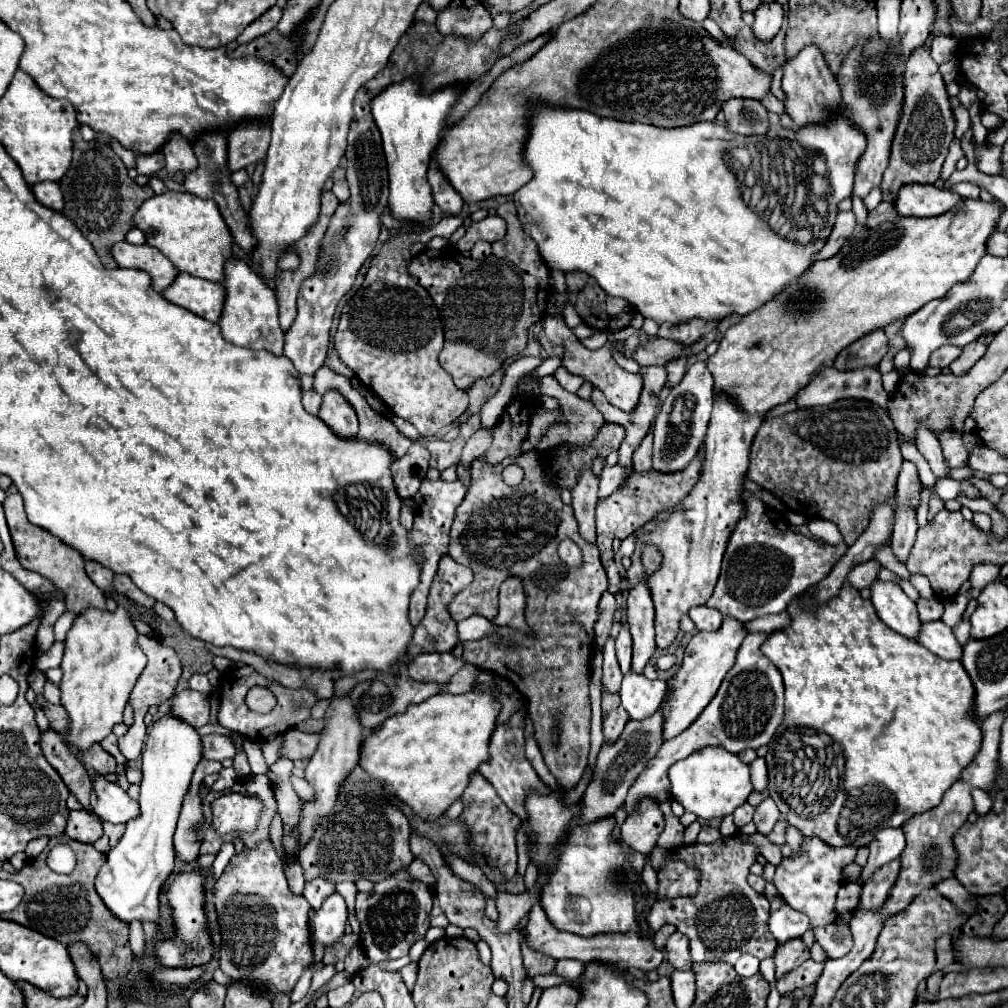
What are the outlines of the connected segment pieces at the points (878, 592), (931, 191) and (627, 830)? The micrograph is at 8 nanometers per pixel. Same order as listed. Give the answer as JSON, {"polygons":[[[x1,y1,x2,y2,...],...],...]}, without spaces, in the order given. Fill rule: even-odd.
{"polygons":[[[877,578,869,590,877,616,895,632,915,640,921,626,915,602,907,598,907,594,895,582,885,582]],[[907,184,899,190,895,200,895,210,901,216,913,218,933,218,941,216,963,204,963,198,951,190,941,190,937,186]],[[645,798,623,822,621,840,633,850,649,854,655,848,663,828,665,828,665,818,663,812,659,810,657,800]]]}

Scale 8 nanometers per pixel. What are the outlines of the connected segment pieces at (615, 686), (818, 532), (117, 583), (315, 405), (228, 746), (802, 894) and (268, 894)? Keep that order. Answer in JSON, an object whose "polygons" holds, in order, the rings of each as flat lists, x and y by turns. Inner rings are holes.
{"polygons":[[[607,638,605,646,603,646,603,686,609,692,619,692,621,688,621,670,619,670,619,662,615,658,615,638]],[[809,520,809,532,823,540,825,544,841,544,841,532,839,528,833,524,833,522,827,522,827,520]],[[115,574,115,580,113,580,113,592,119,592,119,594,129,596,131,600,139,602,139,604,145,606,145,608,151,608,151,606,155,604,155,600,149,598,149,596,145,596,145,594,133,584,133,580,129,580,129,576,125,576,125,574]],[[315,390,303,392,303,406,305,406,311,414,317,414,317,410,319,410,319,406,321,406,321,394,317,394]],[[221,734,201,736,201,744,203,744,205,760,225,760,235,756,235,746,227,736,221,736]],[[805,836,801,848,777,864,773,884,791,908,809,918,811,926,833,924,837,920,835,898,839,888,843,886,843,868,855,860,855,854,857,854,855,846,829,848,829,844,817,840,817,836,813,838]],[[269,840,235,854,213,888,221,930,219,966,233,980,251,978,269,994,289,994,313,960,309,932,309,902,291,892,283,864]]]}

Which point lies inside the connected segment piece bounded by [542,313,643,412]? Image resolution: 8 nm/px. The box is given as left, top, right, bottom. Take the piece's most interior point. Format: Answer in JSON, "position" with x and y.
{"position":[621,388]}

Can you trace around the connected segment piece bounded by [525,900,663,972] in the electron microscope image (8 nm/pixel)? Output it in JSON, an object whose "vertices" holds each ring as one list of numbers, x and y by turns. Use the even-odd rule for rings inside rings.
{"vertices":[[539,900,533,902,533,908,531,908,531,912,529,912,529,922,527,922,527,926,525,926,525,942,527,942,527,946,529,946,533,952,551,956,551,958,555,958,555,960,561,960,561,958,575,958,575,960,581,960,581,962,599,960,599,962,613,964,613,966,623,968,623,970,625,970,625,968,639,968,639,970,649,972,649,970,657,970,659,964,663,962,663,952,659,952,659,950,653,946,651,938,647,938,647,936,637,936,637,934,633,934,633,932,629,932,629,934,599,934,599,936,593,936,593,938,583,938,583,936,569,934,569,932,557,932,557,930,549,924,549,920,547,920,547,916,545,916,545,912,543,912]]}

